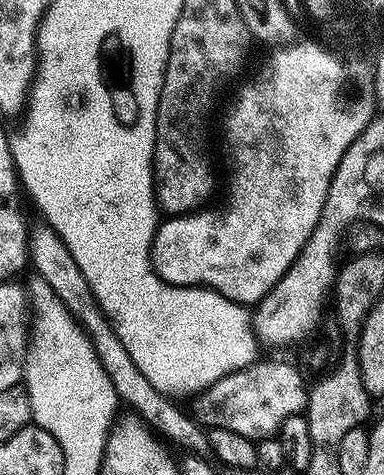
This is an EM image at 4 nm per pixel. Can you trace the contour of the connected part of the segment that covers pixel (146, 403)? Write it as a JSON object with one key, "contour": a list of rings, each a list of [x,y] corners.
{"contour":[[[47,225],[41,227],[33,226],[28,236],[28,257],[31,266],[36,266],[36,273],[44,283],[50,285],[50,289],[66,305],[66,309],[72,314],[73,319],[80,324],[88,333],[92,341],[92,348],[96,350],[96,356],[100,364],[106,369],[110,377],[112,387],[116,391],[117,400],[124,401],[129,399],[132,403],[137,403],[141,411],[160,429],[159,434],[165,440],[173,439],[180,447],[190,453],[203,452],[206,447],[206,441],[200,430],[186,415],[180,414],[179,402],[173,401],[169,396],[162,394],[157,387],[152,387],[150,381],[146,381],[144,374],[134,365],[134,361],[126,353],[122,341],[117,337],[116,331],[108,322],[105,314],[101,311],[96,299],[92,296],[90,285],[78,269],[74,257],[70,257],[70,251],[61,241],[58,232],[53,231]]]}

